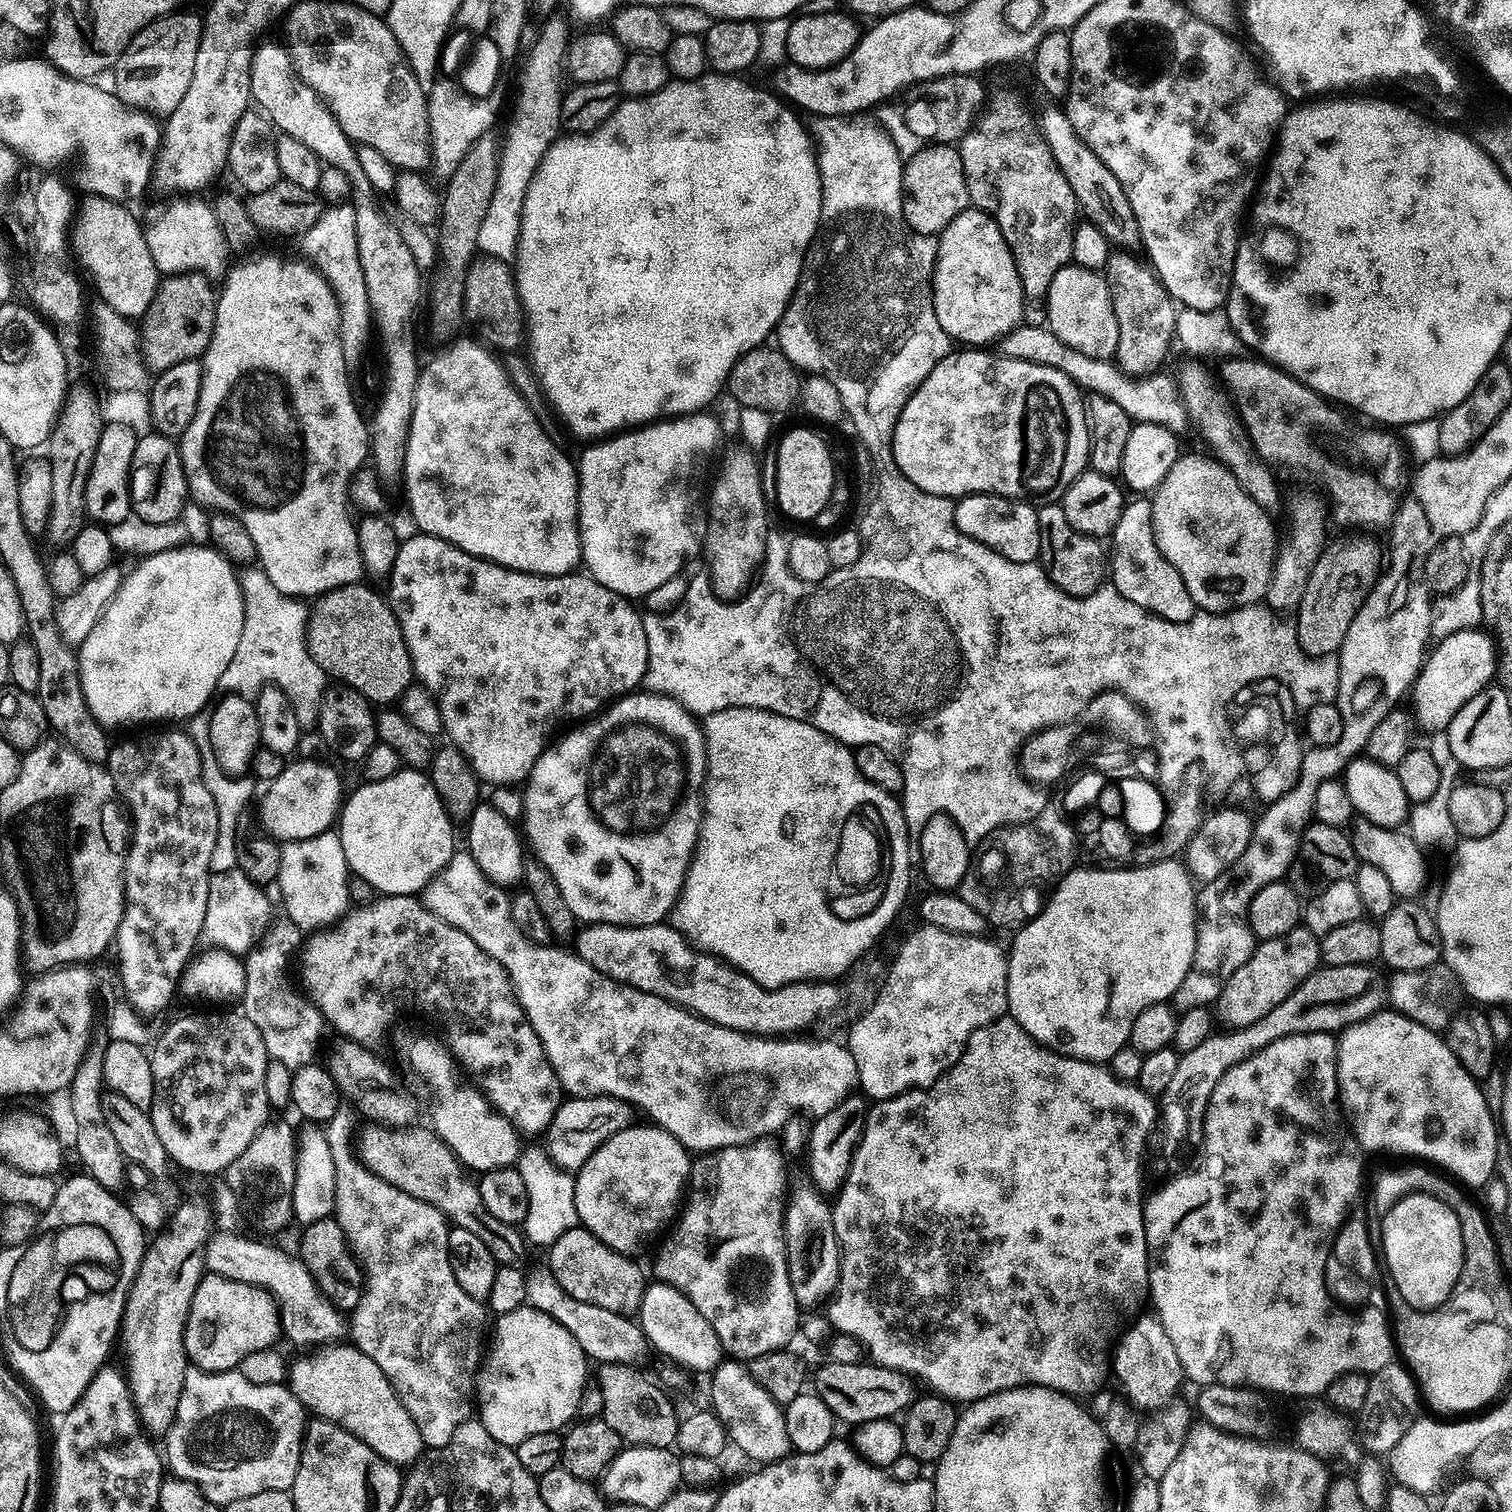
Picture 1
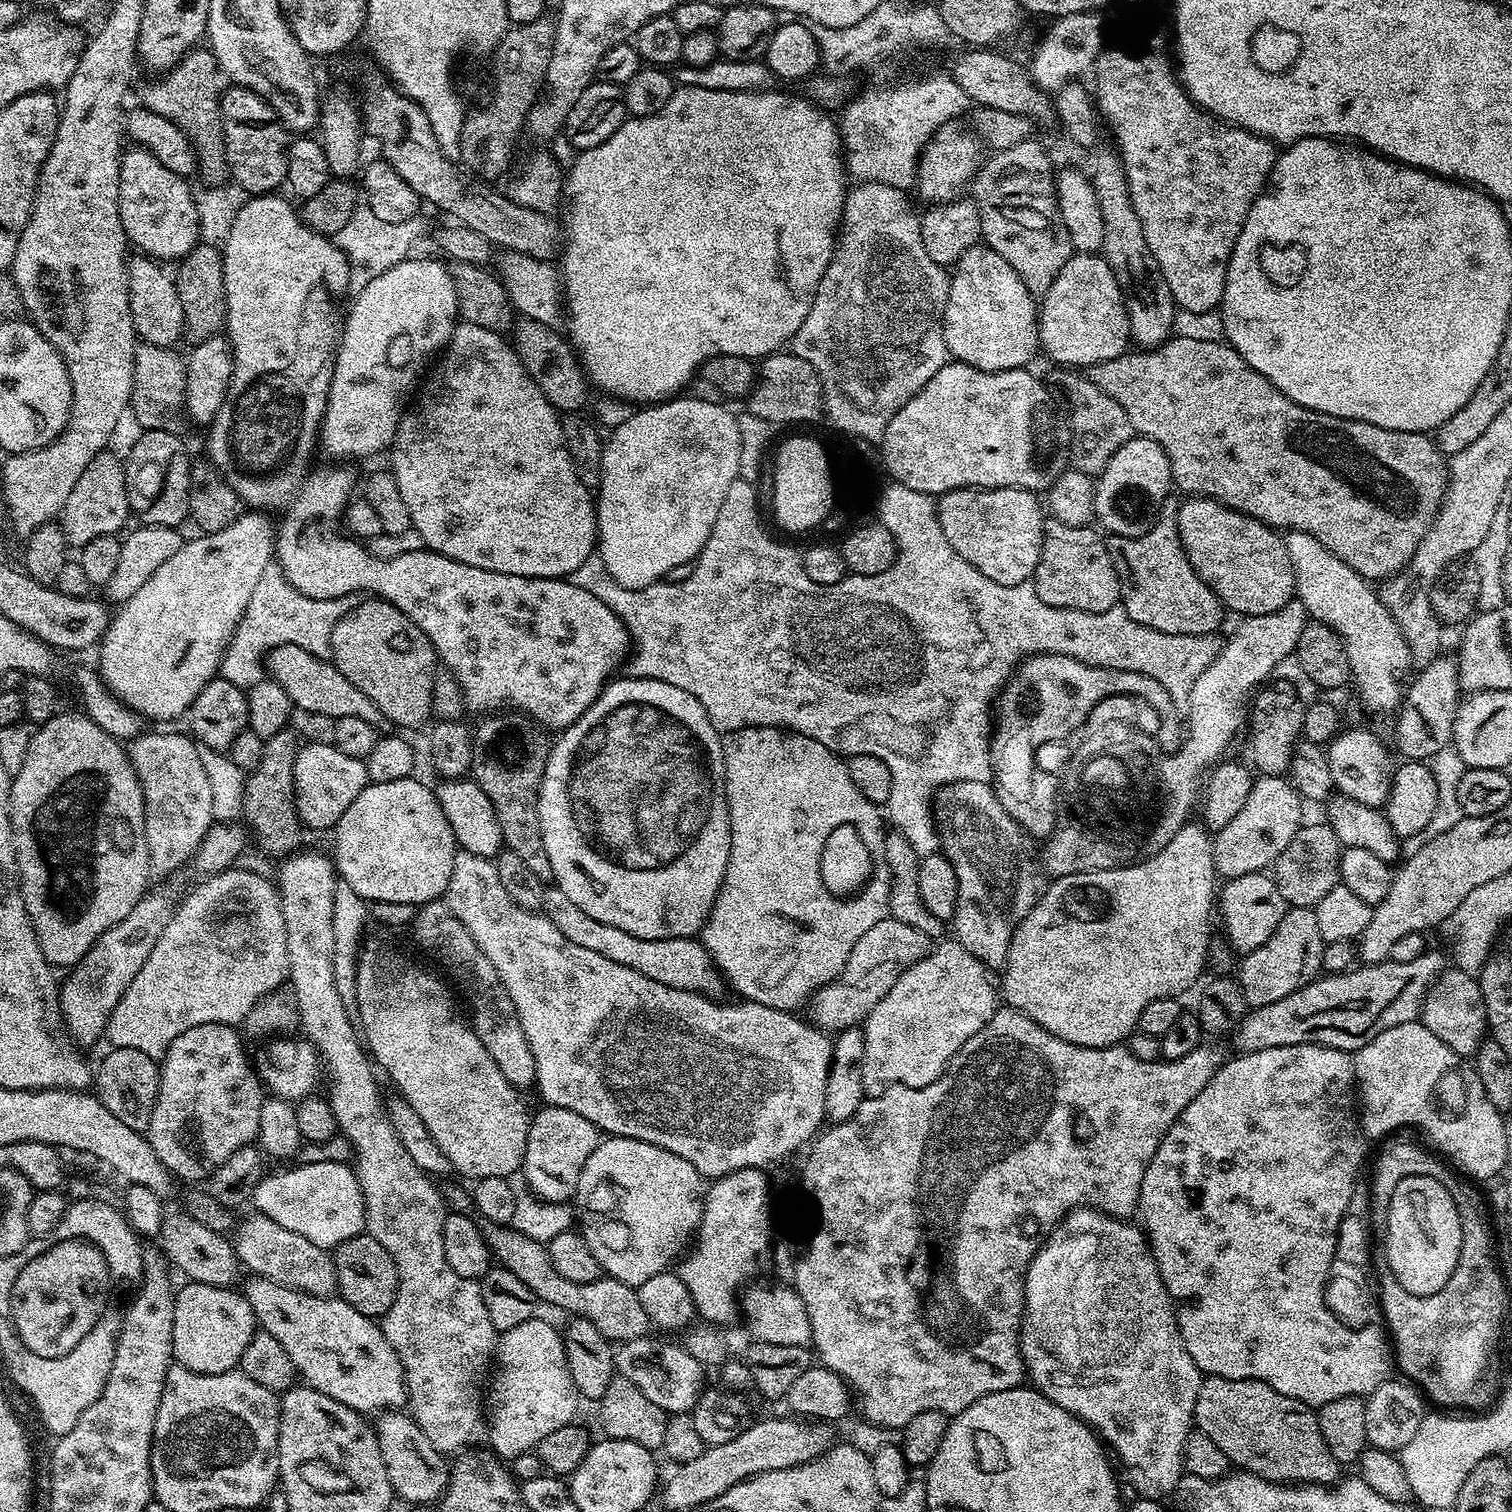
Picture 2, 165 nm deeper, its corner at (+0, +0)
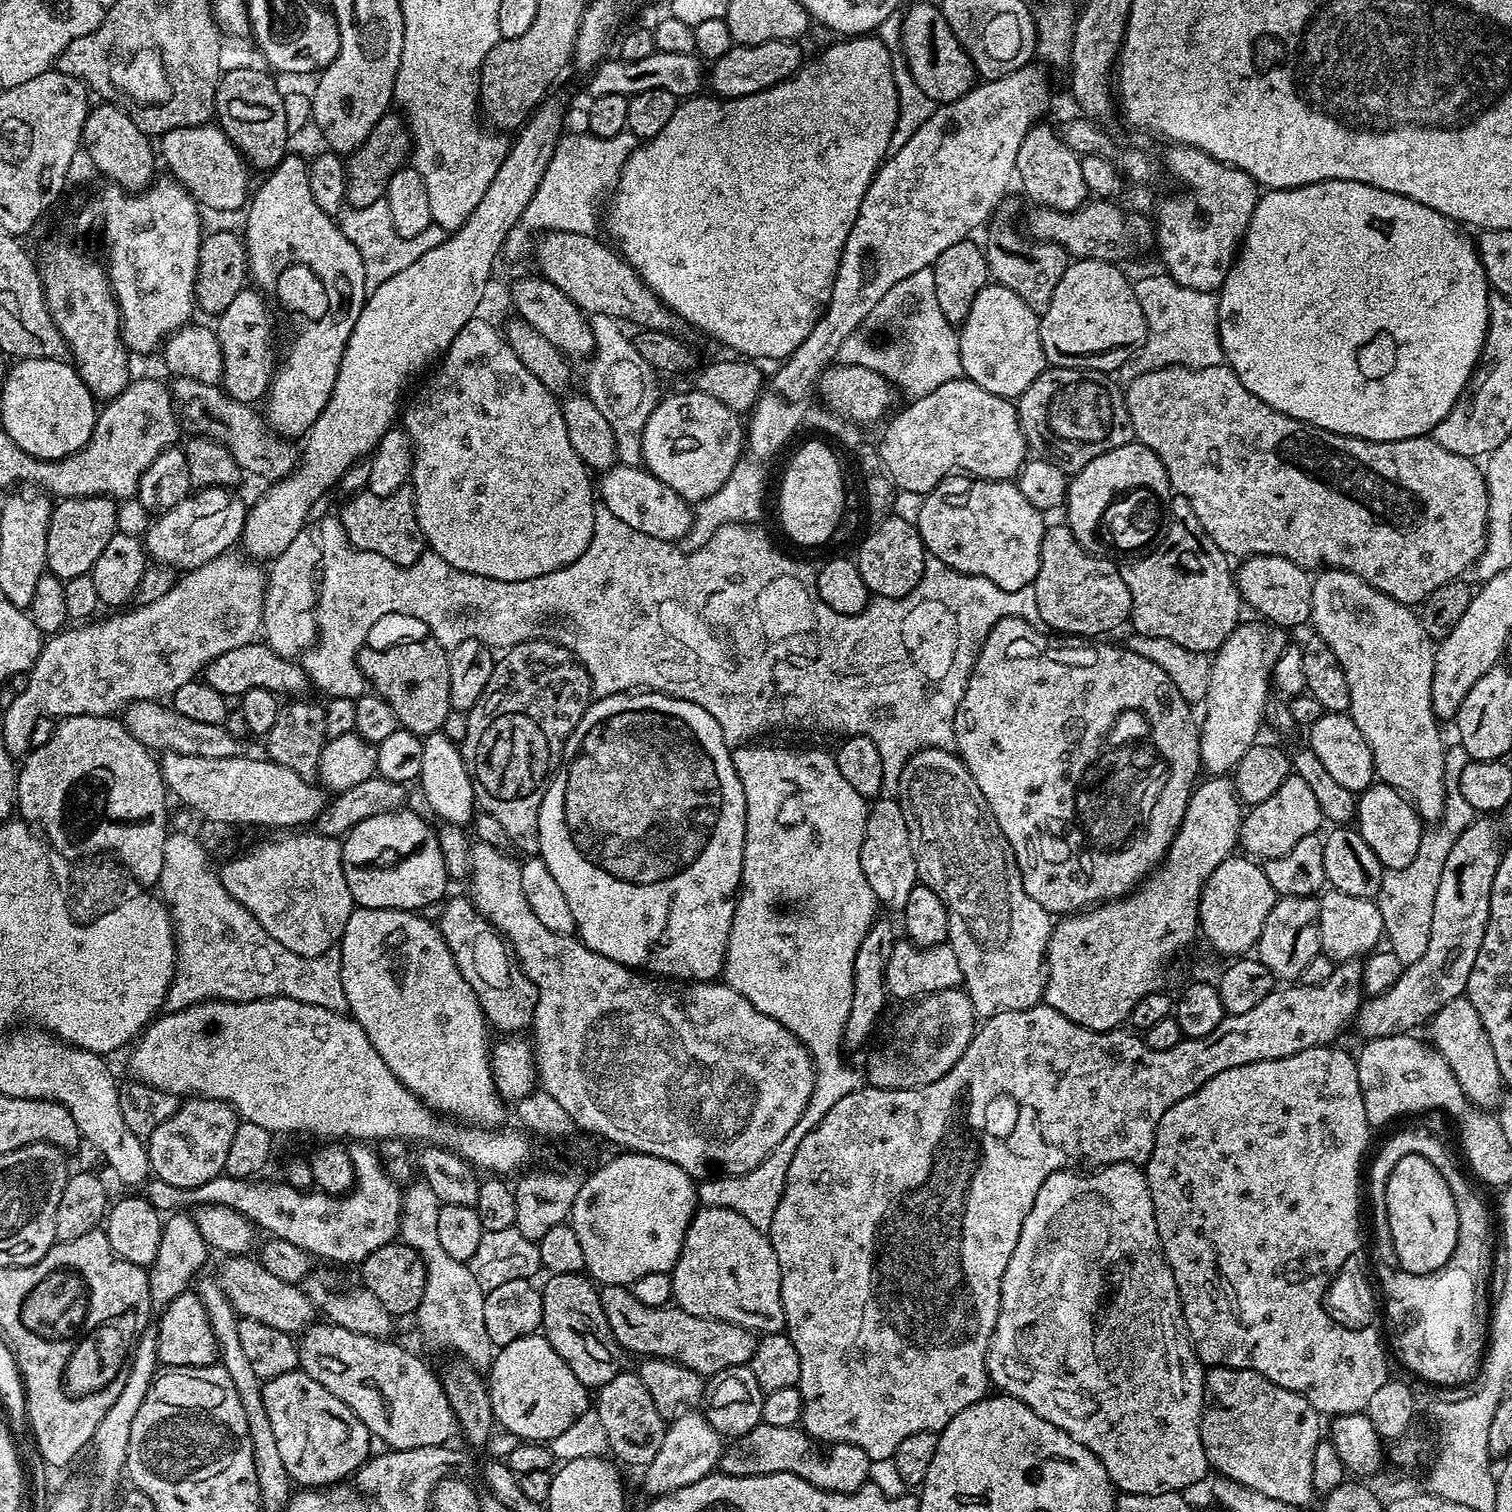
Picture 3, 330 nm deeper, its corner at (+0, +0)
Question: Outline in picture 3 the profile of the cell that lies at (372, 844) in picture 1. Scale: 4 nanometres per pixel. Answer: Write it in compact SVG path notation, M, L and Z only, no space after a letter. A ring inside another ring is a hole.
M397 810L386 814L374 814L366 822L358 822L343 837L342 870L346 874L346 886L350 886L353 905L361 908L402 908L422 910L430 902L444 900L450 877L442 858L442 846L437 829L431 828L416 812Z

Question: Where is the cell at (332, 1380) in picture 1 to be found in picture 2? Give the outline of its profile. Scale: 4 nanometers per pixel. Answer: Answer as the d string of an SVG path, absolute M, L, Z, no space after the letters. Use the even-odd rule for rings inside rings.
M389 1410L375 1421L374 1431L378 1438L378 1446L382 1450L382 1462L386 1466L386 1474L392 1483L392 1491L408 1504L423 1506L435 1504L448 1488L450 1464L445 1453L430 1446L430 1438L422 1434L411 1415L402 1410Z

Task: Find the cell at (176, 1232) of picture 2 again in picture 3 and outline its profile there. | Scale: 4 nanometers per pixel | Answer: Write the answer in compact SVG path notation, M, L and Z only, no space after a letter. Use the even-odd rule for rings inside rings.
M248 1254L228 1256L225 1261L218 1273L218 1279L220 1288L226 1298L230 1298L237 1317L262 1322L265 1326L274 1326L274 1330L293 1334L303 1333L304 1329L317 1319L318 1309L312 1305L300 1284L282 1282L282 1278L274 1278L270 1270L261 1266L259 1259Z

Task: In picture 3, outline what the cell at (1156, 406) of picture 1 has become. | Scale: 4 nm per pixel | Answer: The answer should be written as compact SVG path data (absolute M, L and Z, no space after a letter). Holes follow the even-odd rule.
M1227 363L1205 368L1184 368L1180 364L1172 364L1169 368L1150 370L1127 381L1124 401L1135 439L1158 454L1173 493L1187 498L1190 506L1194 506L1194 514L1198 514L1198 522L1202 522L1202 530L1206 530L1206 534L1214 538L1214 546L1218 546L1230 558L1281 556L1305 570L1345 568L1382 594L1409 606L1420 606L1426 597L1438 590L1438 586L1461 579L1464 571L1467 568L1469 571L1484 553L1484 543L1488 541L1488 484L1484 480L1484 469L1471 456L1450 454L1450 450L1438 446L1431 435L1401 440L1363 440L1304 424L1266 406L1262 398L1250 394L1250 390L1238 382L1238 374L1234 374Z

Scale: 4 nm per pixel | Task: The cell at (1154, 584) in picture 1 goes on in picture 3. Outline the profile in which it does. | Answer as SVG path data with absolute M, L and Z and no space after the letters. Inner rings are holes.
M1173 495L1163 540L1150 554L1129 560L1120 568L1126 590L1130 590L1131 627L1136 627L1133 629L1142 636L1170 638L1170 642L1178 642L1178 646L1186 646L1186 650L1215 654L1242 620L1240 588L1236 585L1233 565L1228 564L1231 564L1230 557L1214 546L1214 538L1202 530L1202 522L1198 522L1194 506L1190 506L1185 496Z

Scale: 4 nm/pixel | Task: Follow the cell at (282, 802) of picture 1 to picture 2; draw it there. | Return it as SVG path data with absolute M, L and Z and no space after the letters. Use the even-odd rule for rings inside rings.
M305 743L297 751L294 762L294 794L301 825L305 829L335 829L342 814L346 814L346 809L350 807L350 802L362 794L369 782L368 771L362 760L342 754L335 744Z

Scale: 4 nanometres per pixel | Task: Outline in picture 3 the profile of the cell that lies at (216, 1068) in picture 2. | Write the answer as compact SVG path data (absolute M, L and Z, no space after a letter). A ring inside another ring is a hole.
M204 1096L188 1098L177 1107L173 1114L152 1136L147 1137L148 1161L152 1167L151 1175L157 1176L164 1184L183 1190L202 1186L202 1182L210 1182L210 1178L221 1175L226 1166L226 1154L230 1154L230 1142L234 1142L234 1130L238 1130L241 1121L234 1109L221 1100L207 1100Z

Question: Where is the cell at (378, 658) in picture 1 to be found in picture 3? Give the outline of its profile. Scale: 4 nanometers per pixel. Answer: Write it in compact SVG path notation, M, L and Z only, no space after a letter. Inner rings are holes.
M408 640L405 644L392 644L389 648L361 648L358 657L360 669L368 677L371 691L386 698L398 714L401 728L410 730L418 737L443 729L448 713L453 711L450 702L449 649L436 640Z

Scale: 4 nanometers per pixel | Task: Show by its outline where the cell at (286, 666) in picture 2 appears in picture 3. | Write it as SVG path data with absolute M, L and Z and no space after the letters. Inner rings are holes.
M253 642L246 646L238 646L235 650L226 650L226 654L218 654L204 667L202 679L204 683L214 686L220 694L229 698L239 698L246 690L265 688L285 697L296 698L308 688L308 676L304 668L295 659L278 654L266 642Z

